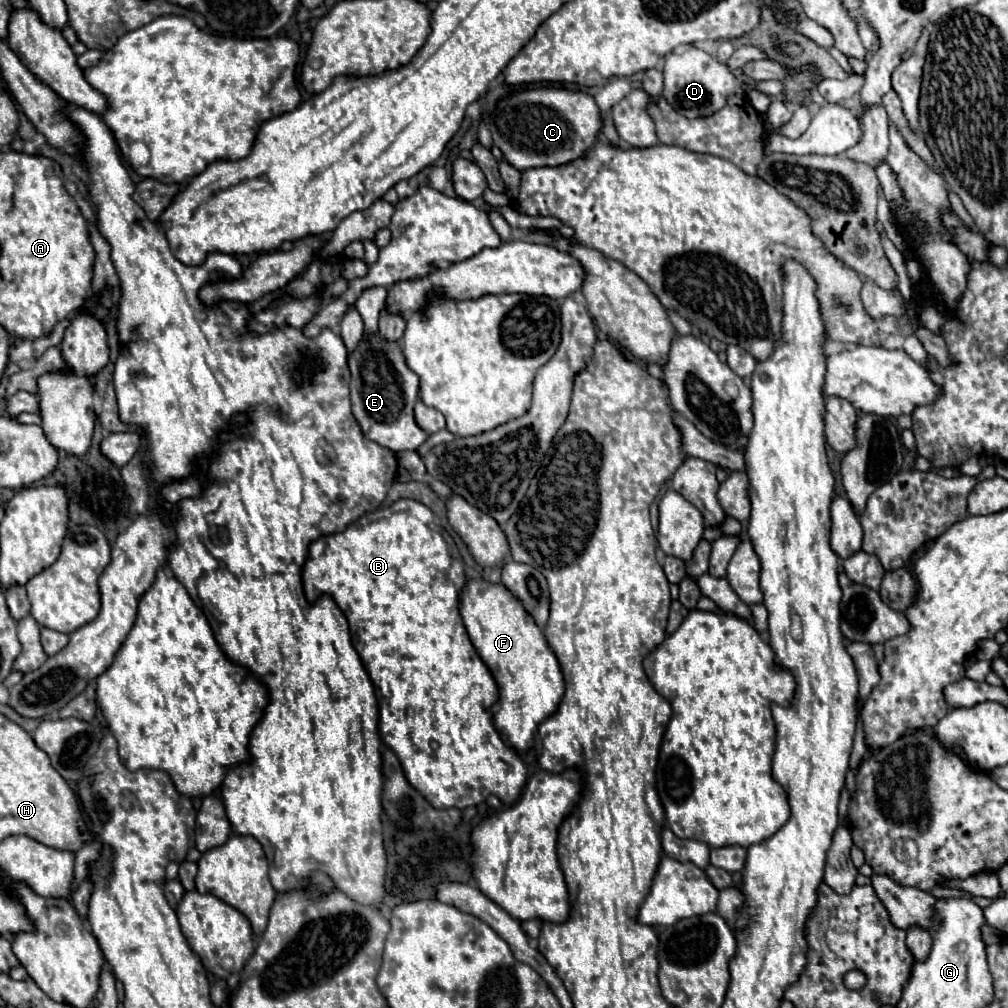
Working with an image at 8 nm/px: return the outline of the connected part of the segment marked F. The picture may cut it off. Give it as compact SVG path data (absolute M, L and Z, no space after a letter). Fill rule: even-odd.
M468 580L468 584L464 586L464 590L460 594L460 614L464 618L468 636L474 644L476 652L480 654L484 664L490 668L490 672L498 684L498 690L500 690L500 702L492 710L492 722L506 746L510 746L510 748L514 746L514 750L518 754L526 754L534 744L534 734L536 734L538 726L546 718L556 714L556 710L562 702L564 676L562 676L560 664L558 664L554 652L550 650L542 630L536 626L534 618L524 610L524 606L502 584L490 584L486 580Z

